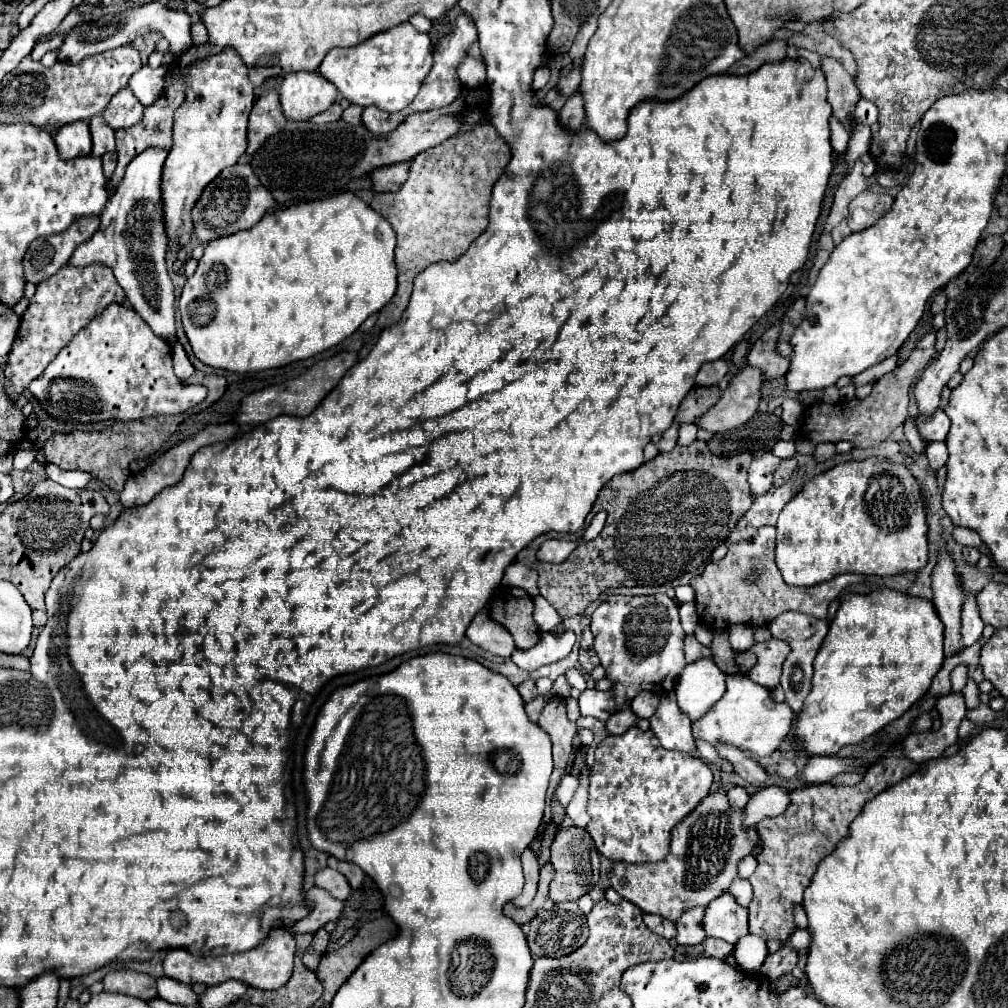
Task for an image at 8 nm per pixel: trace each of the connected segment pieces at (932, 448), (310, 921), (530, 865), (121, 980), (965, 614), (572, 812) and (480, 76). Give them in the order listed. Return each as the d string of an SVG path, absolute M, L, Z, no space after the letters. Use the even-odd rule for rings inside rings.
M937 441L929 443L925 455L929 459L929 469L931 471L939 471L947 463L947 445L945 443L937 443Z
M313 887L307 895L307 901L313 901L315 909L305 919L289 925L287 929L291 933L315 933L317 929L325 927L327 923L331 923L331 921L337 923L341 919L345 903L339 901L339 899L333 899L327 891L323 891L319 887Z
M525 849L525 853L521 855L521 861L523 861L523 871L525 871L525 889L519 897L511 901L515 907L525 907L533 901L535 891L537 891L537 879L539 879L539 863L531 849Z
M133 969L109 971L103 979L103 985L105 985L105 991L133 995L133 997L139 997L143 1001L149 1001L149 999L157 997L155 979L145 975L145 973L137 973Z
M971 595L961 611L961 647L965 649L965 647L975 645L981 639L983 627L985 625L981 623L981 617L977 615L975 595Z
M585 769L581 773L579 779L579 787L573 795L573 801L567 807L567 815L575 821L575 827L587 827L589 823L589 815L587 815L587 787L589 787L589 769Z
M465 57L457 65L457 75L465 87L481 87L485 83L485 65L473 57Z

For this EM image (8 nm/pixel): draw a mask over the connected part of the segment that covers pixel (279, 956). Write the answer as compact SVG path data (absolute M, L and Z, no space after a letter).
M273 929L269 933L269 939L251 951L235 953L235 955L223 955L223 957L195 957L189 955L185 949L173 949L167 951L167 957L163 961L165 975L179 981L179 983L205 983L205 985L219 985L229 979L237 979L249 987L257 989L279 989L283 987L291 973L293 973L293 957L295 957L295 939L289 935L287 929Z

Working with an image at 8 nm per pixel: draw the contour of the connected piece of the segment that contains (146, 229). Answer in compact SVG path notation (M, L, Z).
M149 149L137 155L117 187L115 195L107 201L105 211L101 213L101 227L87 241L81 243L69 265L85 267L91 263L105 263L113 269L117 283L123 287L131 307L145 319L151 331L165 339L169 345L175 345L175 311L173 311L173 283L165 265L167 235L161 215L161 169L167 153L161 149Z

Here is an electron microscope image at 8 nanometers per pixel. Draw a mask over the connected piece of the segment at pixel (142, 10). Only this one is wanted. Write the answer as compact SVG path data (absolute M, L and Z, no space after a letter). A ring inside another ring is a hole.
M151 1L145 5L133 5L131 9L117 13L117 15L107 15L107 19L87 21L87 23L75 27L59 49L59 61L81 63L81 59L85 59L89 55L97 55L97 53L107 51L107 49L129 45L139 35L147 35L151 31L161 33L171 43L173 55L181 55L185 49L189 49L193 45L193 41L191 41L191 17L183 9L169 9L169 7L161 5L159 1Z

